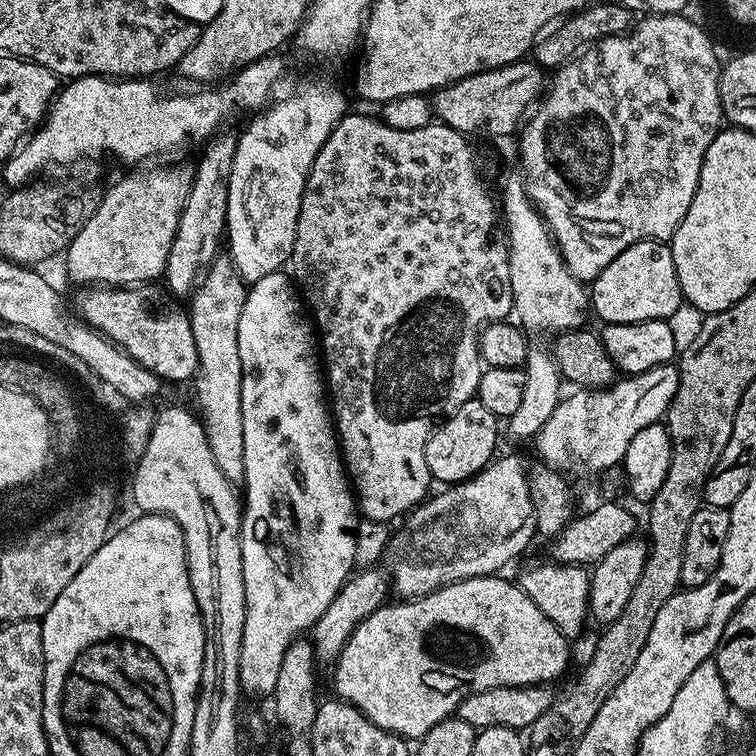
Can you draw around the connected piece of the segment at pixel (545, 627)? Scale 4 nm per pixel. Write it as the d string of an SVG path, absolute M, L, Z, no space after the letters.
M493 574L491 576L475 576L469 580L457 580L455 584L446 584L442 588L435 588L424 596L404 598L396 602L400 604L388 602L377 608L352 631L344 644L344 649L340 651L334 661L336 669L332 672L332 684L336 687L335 695L339 699L347 701L348 704L353 704L365 718L387 732L395 732L401 738L419 738L426 735L435 724L447 720L449 716L453 715L471 692L498 686L510 686L511 688L522 688L529 684L544 686L552 682L548 680L558 679L568 668L569 637L560 633L560 627L554 622L550 622L550 618L546 618L546 614L542 614L542 610L538 610L538 606L534 606L534 602L530 602L528 595L520 589L519 583L512 581L511 584L510 581L503 580L502 577L503 575Z

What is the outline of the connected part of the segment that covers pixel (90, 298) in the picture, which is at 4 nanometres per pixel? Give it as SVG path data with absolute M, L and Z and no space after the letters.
M88 286L80 296L82 319L89 328L108 337L133 360L163 380L191 381L198 372L198 350L194 346L192 318L176 304L155 304L132 286Z

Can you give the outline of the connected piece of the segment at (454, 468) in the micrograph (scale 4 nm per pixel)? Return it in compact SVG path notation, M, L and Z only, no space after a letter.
M475 398L459 405L456 411L447 417L445 424L437 423L428 433L426 442L426 466L433 481L451 486L471 479L483 468L492 463L496 452L496 424L498 418L482 402Z

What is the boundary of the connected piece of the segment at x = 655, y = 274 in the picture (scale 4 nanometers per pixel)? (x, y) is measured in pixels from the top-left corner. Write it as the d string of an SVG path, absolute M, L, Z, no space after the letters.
M639 240L636 244L631 244L602 274L598 274L596 279L590 284L590 308L600 322L604 324L629 324L630 322L646 322L647 320L668 320L679 310L682 305L680 295L680 283L678 274L674 270L674 258L671 247L667 243L659 240Z

